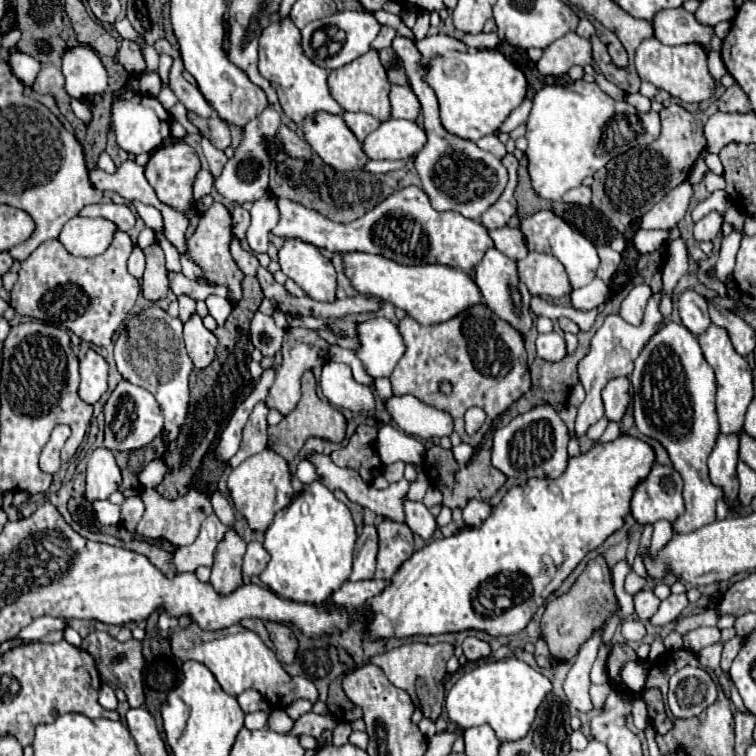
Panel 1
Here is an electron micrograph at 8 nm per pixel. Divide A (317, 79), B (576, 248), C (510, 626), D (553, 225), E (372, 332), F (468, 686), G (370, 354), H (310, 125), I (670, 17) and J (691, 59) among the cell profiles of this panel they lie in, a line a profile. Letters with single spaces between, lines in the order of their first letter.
A
B D
C
E G
F
H
I
J

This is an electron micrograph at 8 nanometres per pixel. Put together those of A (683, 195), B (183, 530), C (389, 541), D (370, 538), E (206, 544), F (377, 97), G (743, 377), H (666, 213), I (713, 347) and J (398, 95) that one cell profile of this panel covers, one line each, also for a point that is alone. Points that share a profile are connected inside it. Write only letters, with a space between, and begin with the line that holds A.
A H
B
C
D
E
F
G I
J

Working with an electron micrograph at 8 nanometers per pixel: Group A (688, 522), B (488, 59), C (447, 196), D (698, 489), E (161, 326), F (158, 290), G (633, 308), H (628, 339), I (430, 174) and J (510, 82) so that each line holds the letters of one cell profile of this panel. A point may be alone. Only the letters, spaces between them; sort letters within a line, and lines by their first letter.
A D
B J
C I
E
F
G
H

